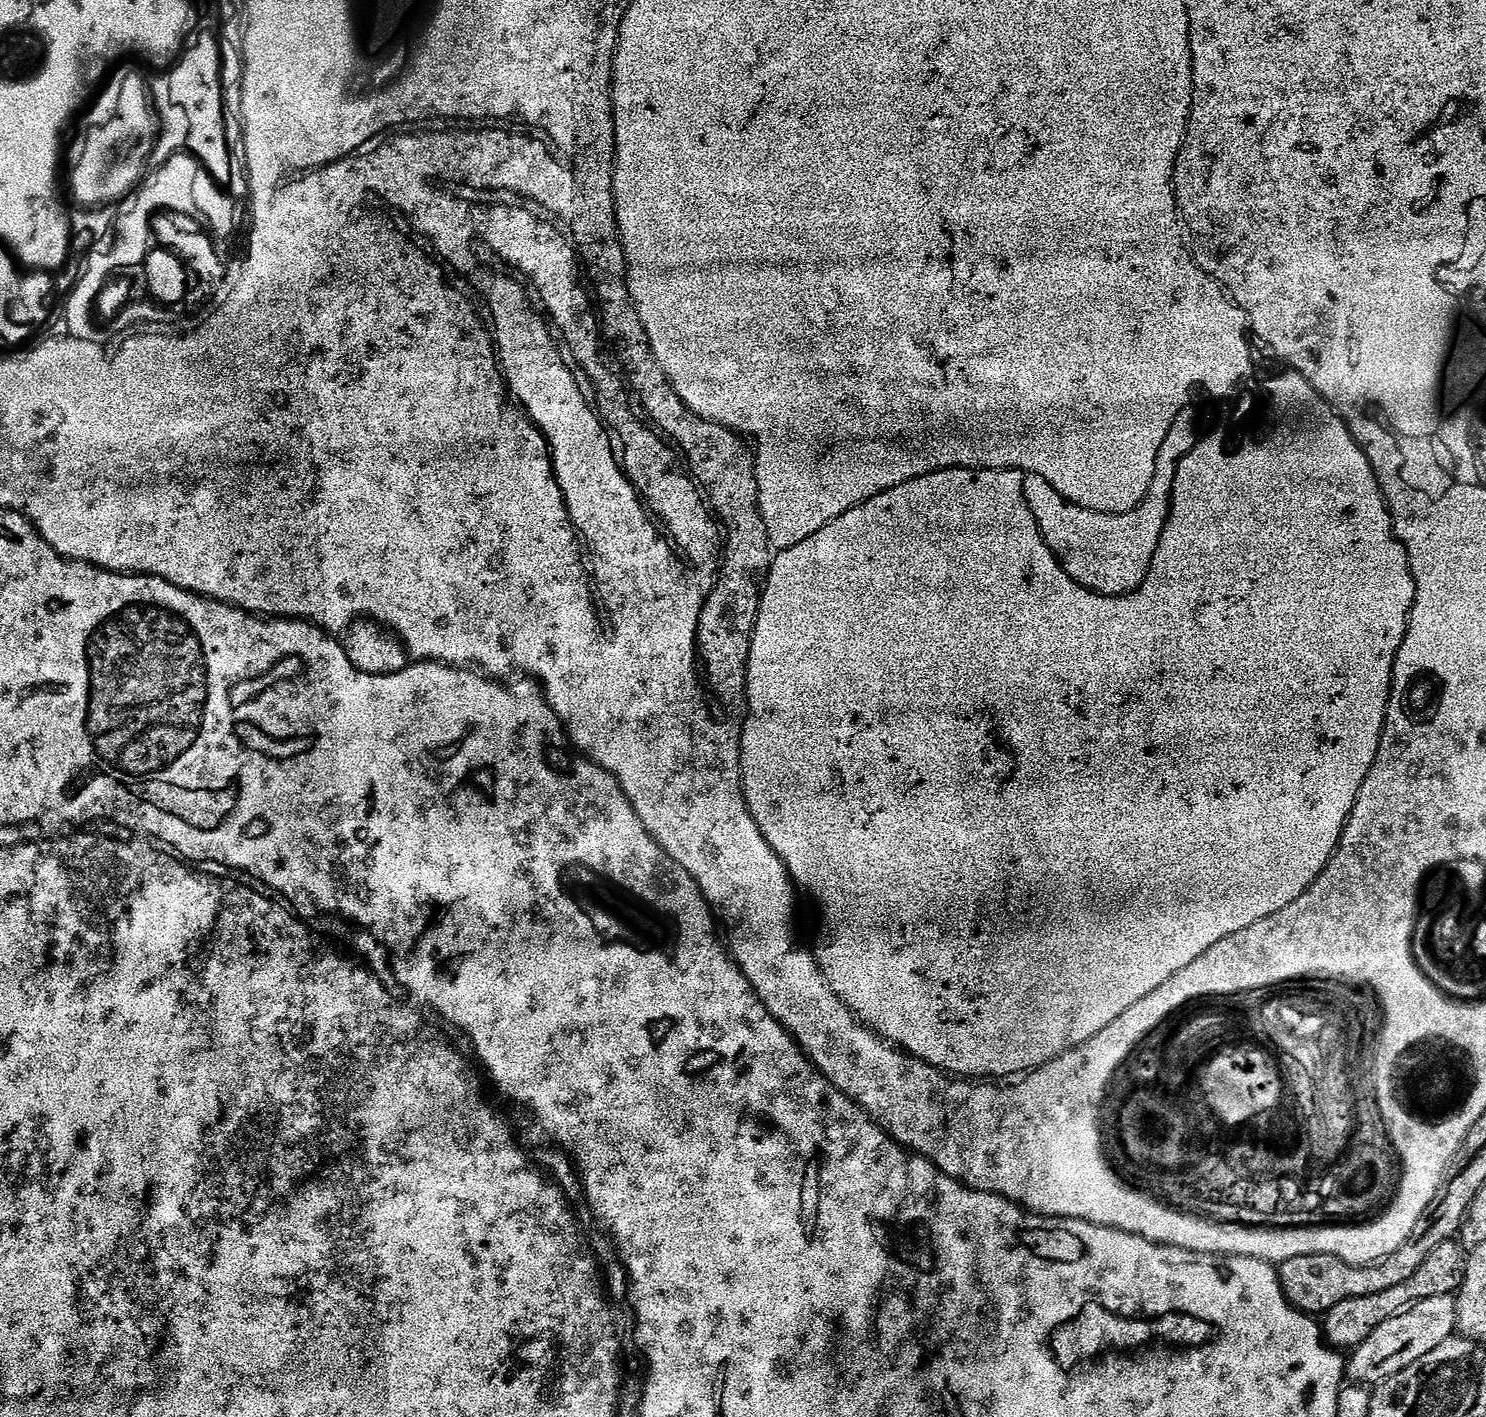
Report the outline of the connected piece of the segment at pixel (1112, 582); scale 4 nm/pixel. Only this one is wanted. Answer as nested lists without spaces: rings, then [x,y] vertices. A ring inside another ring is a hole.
[[[1195,407],[1184,408],[1174,418],[1172,424],[1167,425],[1164,433],[1164,441],[1158,450],[1156,459],[1156,469],[1154,478],[1150,482],[1150,490],[1146,498],[1134,510],[1126,514],[1102,514],[1094,510],[1086,510],[1082,506],[1072,504],[1062,494],[1058,494],[1046,482],[1037,476],[1025,475],[1024,477],[1024,497],[1028,503],[1030,514],[1034,516],[1034,522],[1038,524],[1038,530],[1046,542],[1046,546],[1056,556],[1056,561],[1071,580],[1081,584],[1086,590],[1096,592],[1099,596],[1125,596],[1128,592],[1133,592],[1141,587],[1146,578],[1146,574],[1152,565],[1154,550],[1162,538],[1164,523],[1168,520],[1168,507],[1174,499],[1174,474],[1178,462],[1187,454],[1198,439],[1196,432],[1196,411]]]

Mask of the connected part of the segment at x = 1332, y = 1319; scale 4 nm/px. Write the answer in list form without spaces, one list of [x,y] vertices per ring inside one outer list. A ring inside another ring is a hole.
[[[1455,1239],[1442,1242],[1442,1246],[1437,1246],[1428,1257],[1426,1262],[1422,1262],[1422,1267],[1406,1282],[1399,1286],[1392,1287],[1391,1290],[1382,1290],[1379,1294],[1370,1294],[1366,1298],[1346,1298],[1346,1302],[1338,1302],[1322,1317],[1322,1335],[1329,1345],[1336,1350],[1354,1350],[1382,1322],[1390,1322],[1398,1314],[1410,1310],[1418,1302],[1426,1298],[1442,1298],[1451,1296],[1460,1290],[1460,1283],[1463,1281],[1466,1252]]]

